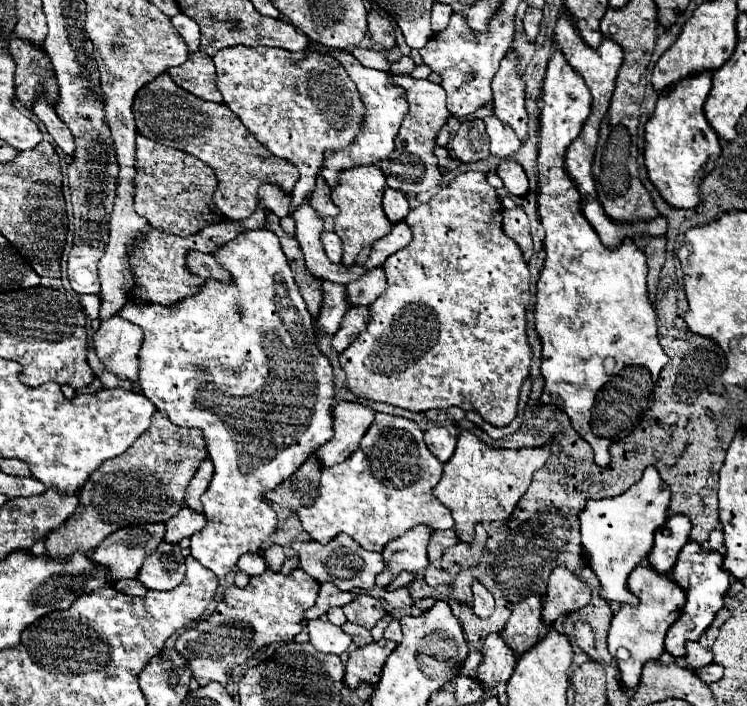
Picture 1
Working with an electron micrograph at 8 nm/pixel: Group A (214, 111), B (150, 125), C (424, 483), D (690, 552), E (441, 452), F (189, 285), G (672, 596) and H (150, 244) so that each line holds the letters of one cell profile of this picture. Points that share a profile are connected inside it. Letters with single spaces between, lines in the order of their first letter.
A B
C
D
E
F H
G

